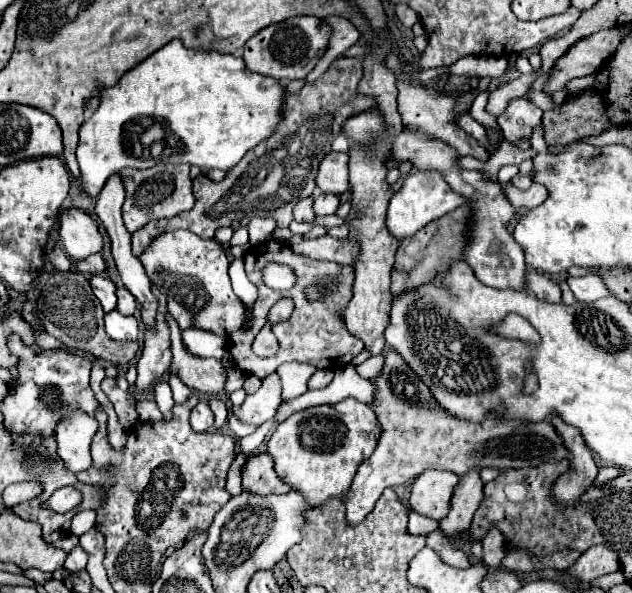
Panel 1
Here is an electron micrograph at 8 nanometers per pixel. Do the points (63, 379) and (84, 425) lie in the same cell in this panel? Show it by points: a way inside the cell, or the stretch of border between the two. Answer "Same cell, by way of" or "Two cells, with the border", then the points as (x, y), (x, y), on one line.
Two cells, with the border (54, 436), (57, 424), (61, 420), (69, 419), (72, 416), (72, 411), (80, 410), (85, 412), (85, 414), (88, 414), (89, 416), (94, 416)

